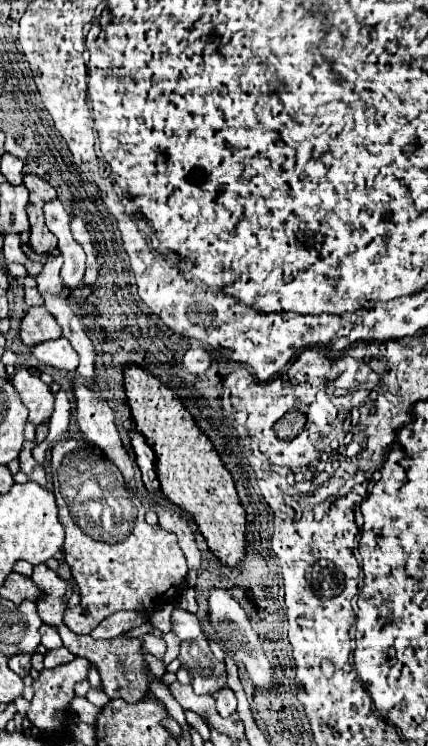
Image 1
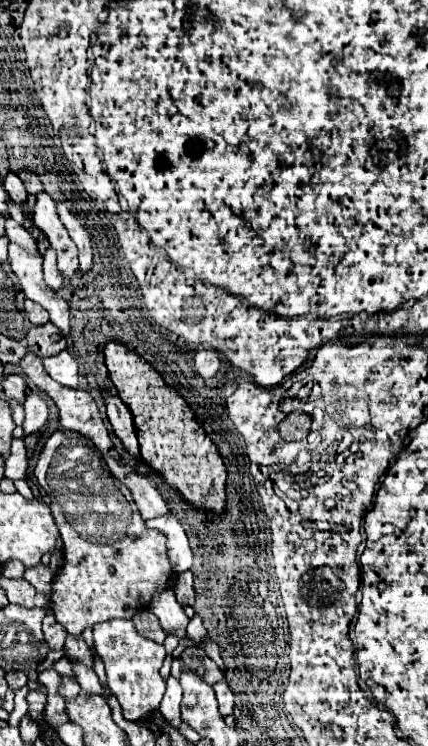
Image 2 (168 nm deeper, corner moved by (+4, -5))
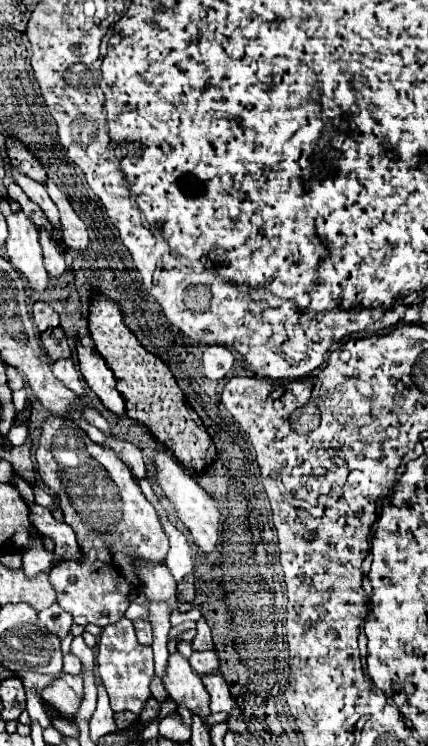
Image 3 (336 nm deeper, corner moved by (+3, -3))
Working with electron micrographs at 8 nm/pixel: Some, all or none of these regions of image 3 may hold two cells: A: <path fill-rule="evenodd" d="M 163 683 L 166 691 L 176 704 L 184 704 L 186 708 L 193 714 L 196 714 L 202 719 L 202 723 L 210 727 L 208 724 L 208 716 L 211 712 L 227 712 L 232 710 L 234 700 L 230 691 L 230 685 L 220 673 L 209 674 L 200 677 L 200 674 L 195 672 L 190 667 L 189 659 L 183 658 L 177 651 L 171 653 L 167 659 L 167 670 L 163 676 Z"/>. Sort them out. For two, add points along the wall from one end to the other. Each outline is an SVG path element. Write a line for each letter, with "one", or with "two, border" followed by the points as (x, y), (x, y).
A: two, border (202, 677), (201, 682), (209, 695), (209, 709), (211, 711)

